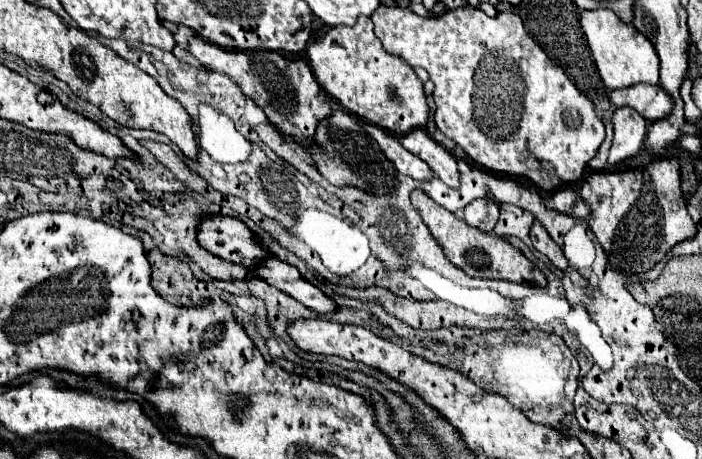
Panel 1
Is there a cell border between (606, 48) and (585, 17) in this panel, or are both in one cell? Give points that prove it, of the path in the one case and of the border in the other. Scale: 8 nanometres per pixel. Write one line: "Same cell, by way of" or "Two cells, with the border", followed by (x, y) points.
Same cell, by way of (595, 33)

